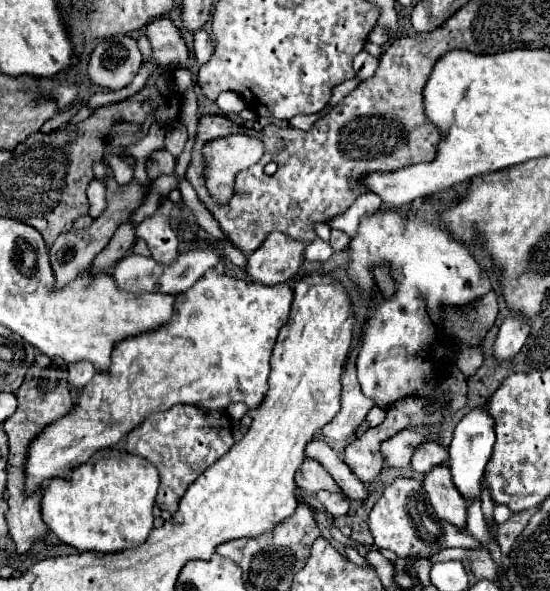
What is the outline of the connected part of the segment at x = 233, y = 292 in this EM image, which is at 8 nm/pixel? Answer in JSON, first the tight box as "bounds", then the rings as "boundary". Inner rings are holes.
{"bounds":[26,269,290,493],"boundary":[[[212,269],[206,271],[206,275],[202,279],[198,279],[196,287],[190,287],[190,291],[184,291],[182,295],[176,295],[176,305],[174,305],[174,319],[170,319],[168,325],[164,325],[164,329],[158,329],[154,333],[144,333],[138,335],[134,339],[124,339],[122,343],[116,343],[114,347],[114,355],[112,355],[112,365],[110,371],[104,375],[96,375],[92,379],[92,383],[86,385],[86,391],[82,391],[78,395],[78,403],[74,407],[74,415],[68,415],[66,419],[60,419],[58,423],[54,423],[54,427],[46,427],[46,431],[34,439],[34,447],[30,447],[30,459],[26,461],[26,491],[32,493],[36,487],[40,487],[48,477],[66,477],[66,473],[80,465],[82,461],[88,461],[98,449],[106,449],[116,445],[124,435],[128,435],[134,427],[138,427],[150,413],[158,413],[158,411],[168,411],[174,405],[196,405],[196,407],[204,407],[206,411],[224,411],[230,403],[246,403],[248,409],[258,409],[268,393],[268,373],[270,373],[270,355],[278,337],[278,331],[286,325],[290,313],[290,285],[288,283],[276,283],[276,285],[264,285],[264,283],[254,283],[248,279],[236,279],[236,277],[226,277],[226,275],[218,275]]]}

